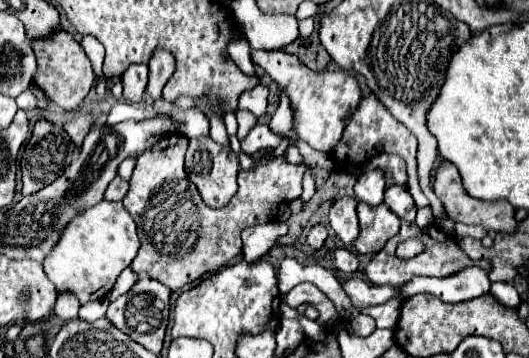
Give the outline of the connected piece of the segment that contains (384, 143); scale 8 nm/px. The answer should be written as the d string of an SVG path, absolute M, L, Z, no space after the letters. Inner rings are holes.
M365 95L359 103L359 107L355 109L355 113L351 115L349 123L345 125L345 131L343 131L343 137L341 141L333 147L331 151L331 157L335 159L335 167L341 169L341 171L353 171L355 167L363 165L367 159L371 159L373 155L377 153L397 153L399 157L405 159L407 163L407 189L411 193L411 197L415 199L415 205L417 207L425 207L429 205L429 201L425 199L419 183L417 183L417 161L415 161L415 153L417 153L417 137L403 125L399 123L391 113L389 109L383 107L383 103L373 95Z

